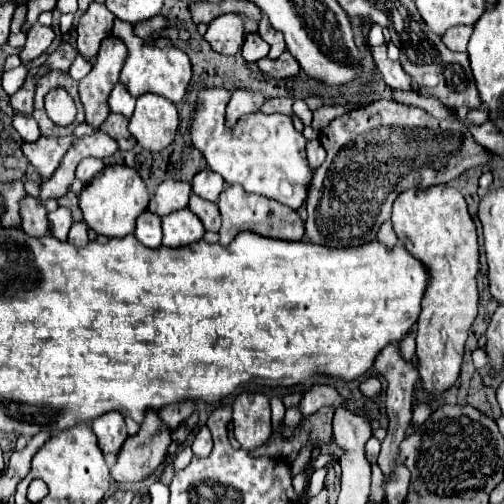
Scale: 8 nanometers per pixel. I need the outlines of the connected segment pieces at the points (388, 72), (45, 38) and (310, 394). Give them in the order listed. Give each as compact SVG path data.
M386 43L382 47L372 47L372 57L374 57L374 63L378 65L380 73L382 73L382 79L386 81L386 85L394 87L394 89L410 89L410 77L408 73L404 73L402 65L398 61L390 61L388 55L386 55Z
M36 23L28 35L26 35L26 45L20 49L20 59L22 63L30 63L34 59L38 59L54 41L54 31L52 27L44 27L40 23Z
M316 383L316 385L310 385L310 389L304 393L304 397L300 401L300 409L302 409L302 415L306 417L306 415L312 415L314 411L318 411L320 407L334 405L334 403L346 405L342 395L336 389L332 389L330 385L318 385Z

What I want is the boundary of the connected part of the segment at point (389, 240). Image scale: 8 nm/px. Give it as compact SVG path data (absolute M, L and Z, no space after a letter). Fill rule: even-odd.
M390 220L382 224L377 235L377 239L389 249L392 249L395 246L398 241L398 237Z

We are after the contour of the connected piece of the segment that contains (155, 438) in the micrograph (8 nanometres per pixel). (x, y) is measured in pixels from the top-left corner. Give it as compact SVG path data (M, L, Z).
M146 413L140 431L122 445L116 465L110 469L112 479L128 483L142 481L162 465L172 437L166 425L158 425L158 413Z

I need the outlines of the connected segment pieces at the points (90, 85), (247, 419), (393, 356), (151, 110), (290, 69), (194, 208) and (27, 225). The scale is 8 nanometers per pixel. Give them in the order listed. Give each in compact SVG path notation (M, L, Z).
M106 37L100 45L100 53L96 57L92 71L78 83L86 123L94 129L98 129L110 113L108 95L112 87L118 83L118 73L124 65L124 59L126 45L116 37Z
M240 393L234 403L234 433L244 451L260 447L272 433L270 401L264 393Z
M390 343L386 347L386 351L376 357L374 367L388 381L388 389L386 389L386 413L388 413L388 419L390 419L390 427L388 427L386 439L382 441L382 451L380 451L380 457L378 457L378 465L384 471L384 479L386 479L390 475L390 471L392 471L394 461L396 461L398 447L400 447L400 443L404 441L404 437L408 433L408 425L410 425L410 419L412 419L412 389L414 389L414 383L418 379L418 371L416 371L416 367L410 361L406 361L400 355L398 343Z
M146 93L138 97L134 115L130 117L130 133L138 145L148 151L162 151L174 141L178 131L178 111L172 101Z
M284 51L278 59L270 59L270 57L260 59L258 67L268 77L282 77L282 79L292 77L292 75L296 75L300 71L300 65L298 65L298 61L294 61L290 51Z
M190 195L188 209L200 217L206 231L218 231L220 229L220 211L218 211L216 203L206 201L198 195Z
M26 195L20 205L20 217L22 217L22 229L32 237L44 237L48 233L48 219L46 219L46 207L40 203L38 197Z

